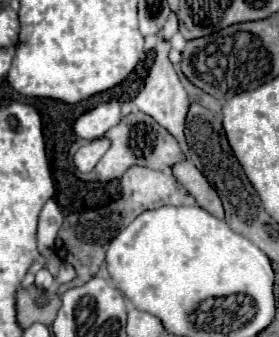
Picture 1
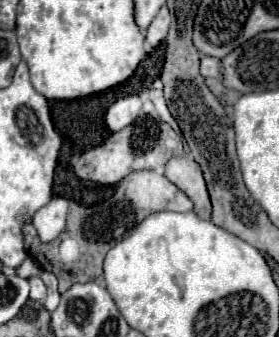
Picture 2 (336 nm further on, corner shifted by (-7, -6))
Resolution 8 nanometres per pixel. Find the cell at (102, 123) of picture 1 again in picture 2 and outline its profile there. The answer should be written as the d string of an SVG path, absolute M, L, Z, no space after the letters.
M125 96L113 102L105 114L105 122L111 132L117 132L129 126L141 112L141 98L139 96Z

